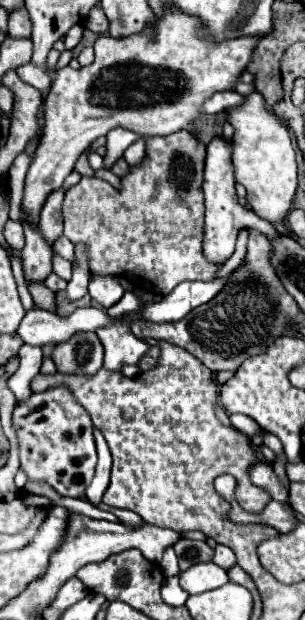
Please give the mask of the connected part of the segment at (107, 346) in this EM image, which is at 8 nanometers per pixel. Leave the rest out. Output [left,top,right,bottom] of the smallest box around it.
[96,326,150,372]

